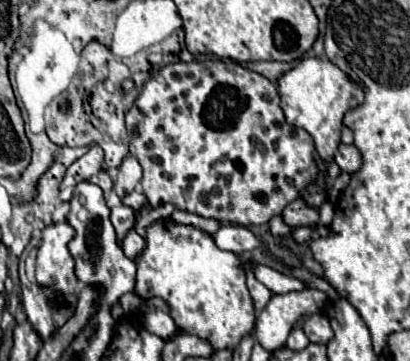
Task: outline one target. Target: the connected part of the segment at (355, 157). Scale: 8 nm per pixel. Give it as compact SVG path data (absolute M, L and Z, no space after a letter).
M341 145L335 153L335 163L343 173L355 173L361 167L361 153L355 145Z

